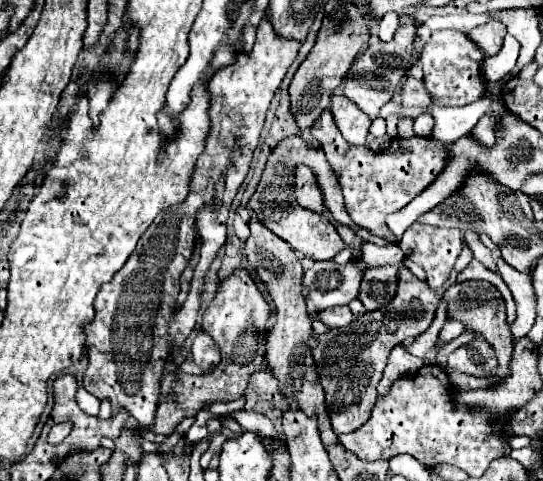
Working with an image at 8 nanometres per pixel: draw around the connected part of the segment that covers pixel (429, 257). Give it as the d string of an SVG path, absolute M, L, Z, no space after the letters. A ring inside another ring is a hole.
M412 223L406 229L398 247L404 251L404 255L410 261L418 263L426 271L426 283L432 289L438 289L450 277L450 273L454 269L454 263L456 263L456 259L462 251L462 231L460 229L440 229L440 227L432 227L432 225Z

